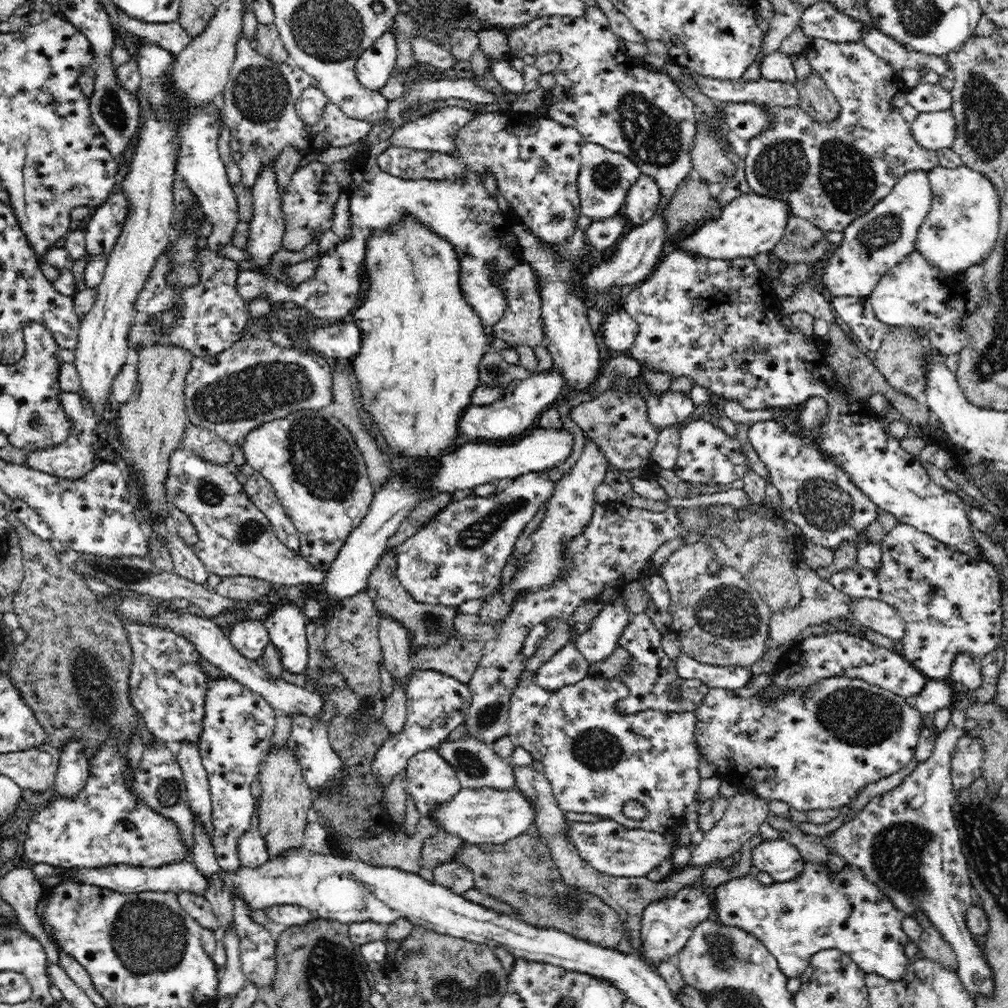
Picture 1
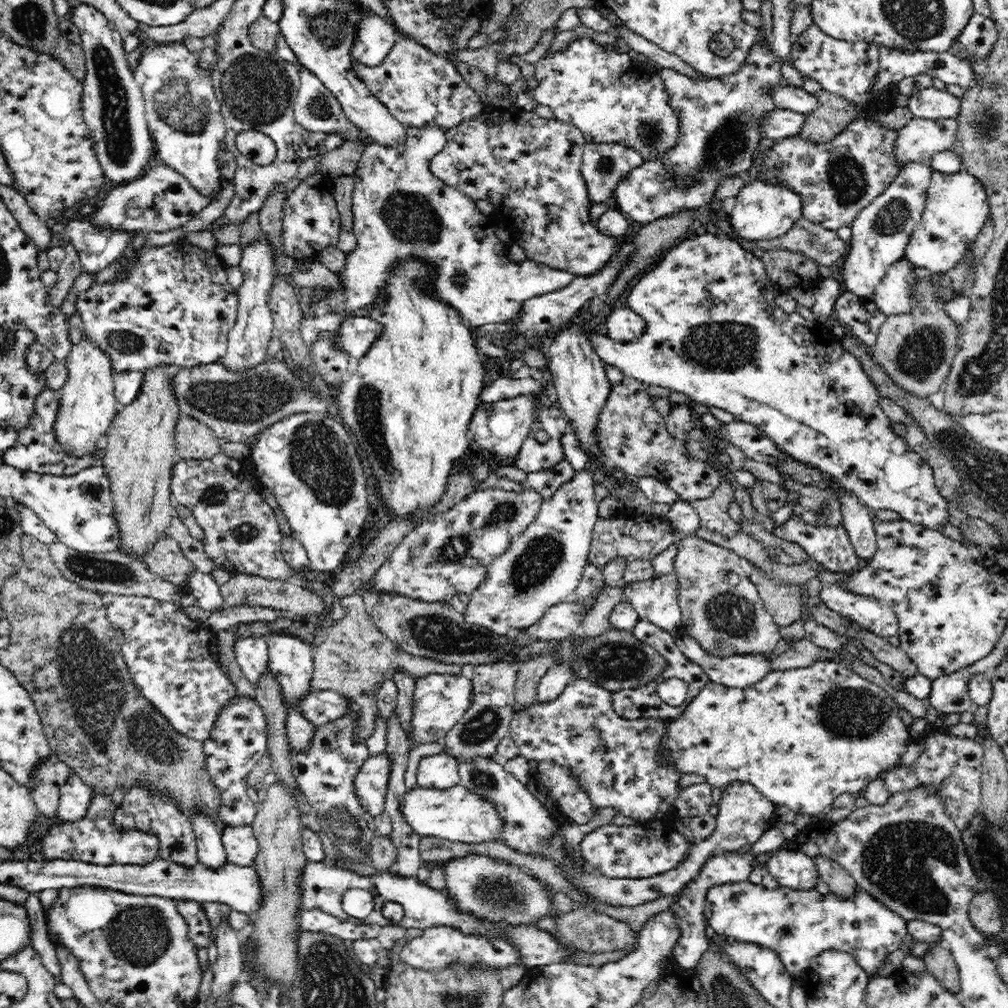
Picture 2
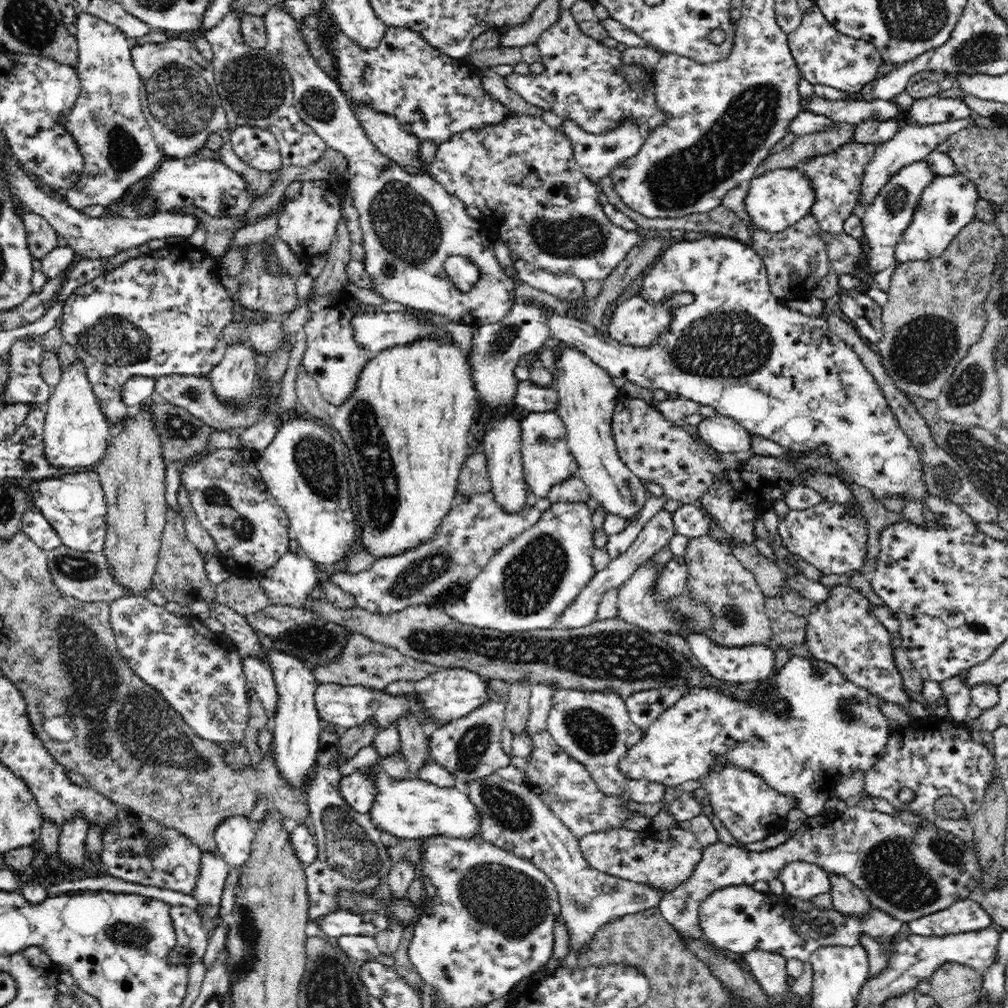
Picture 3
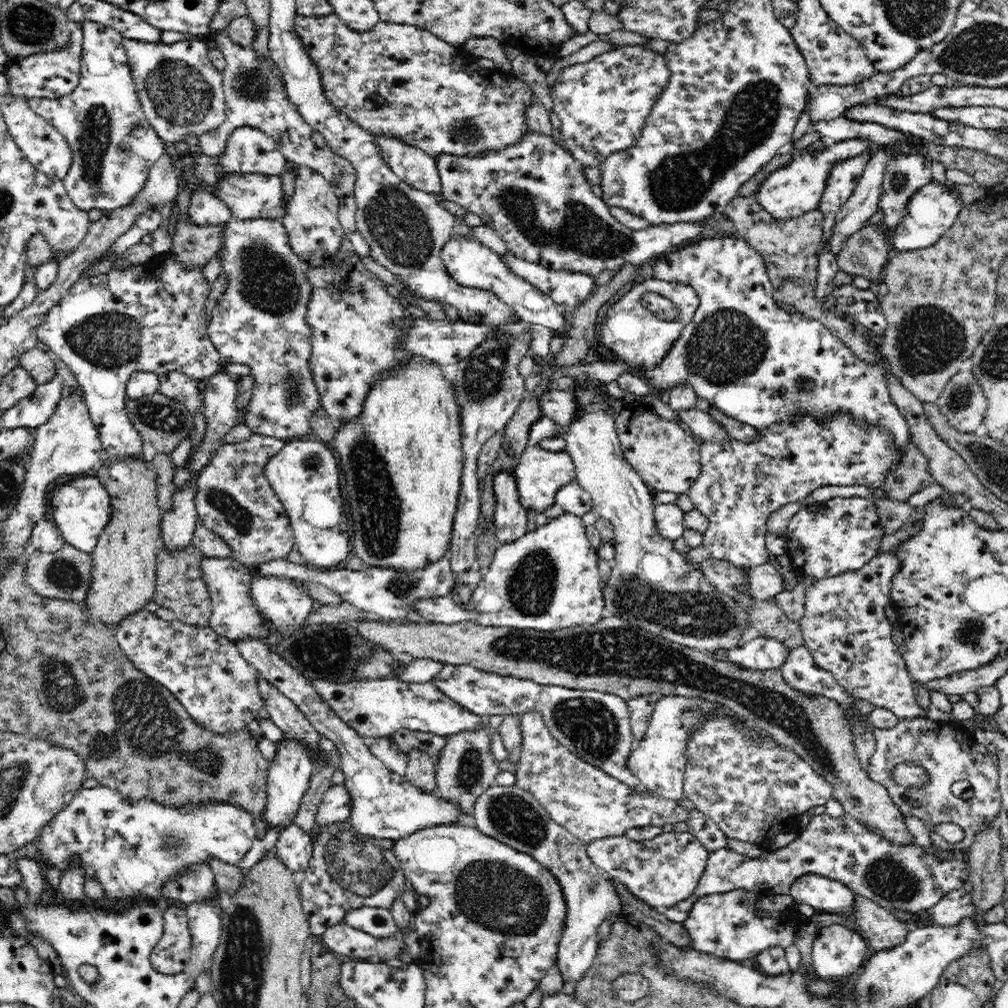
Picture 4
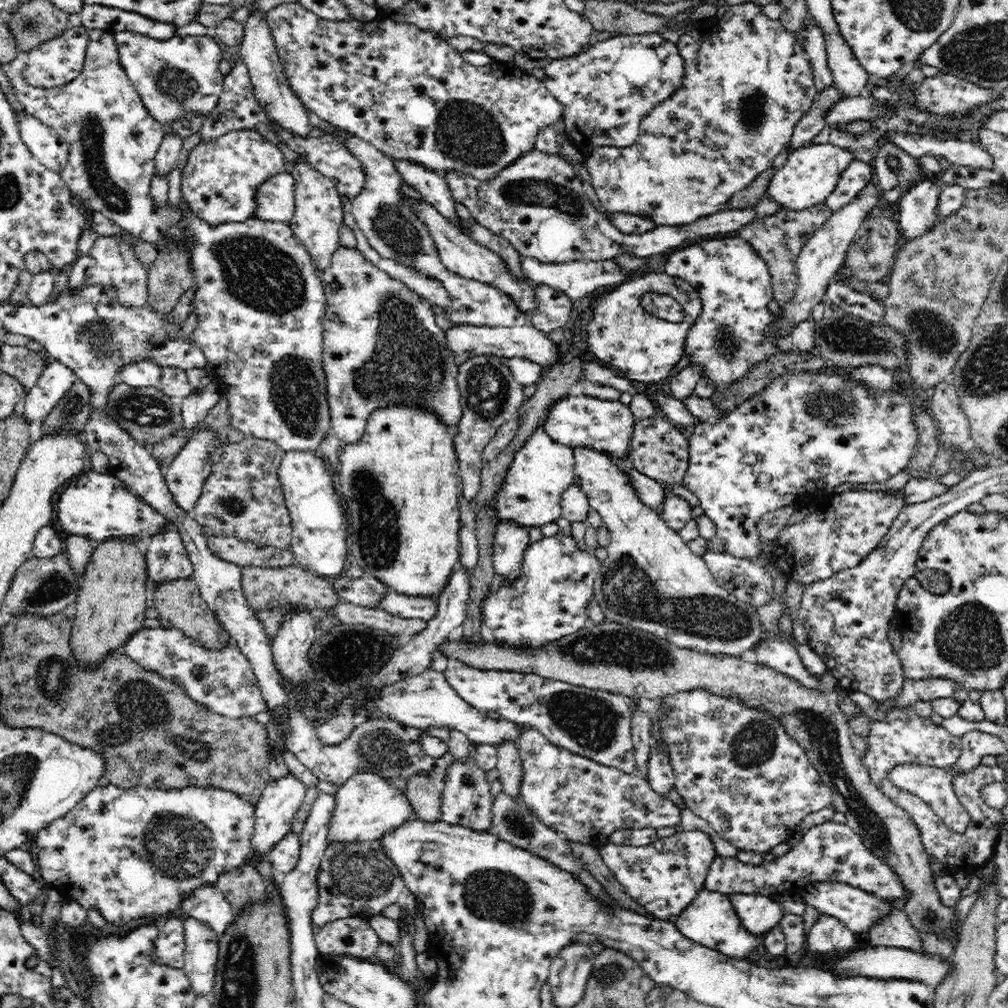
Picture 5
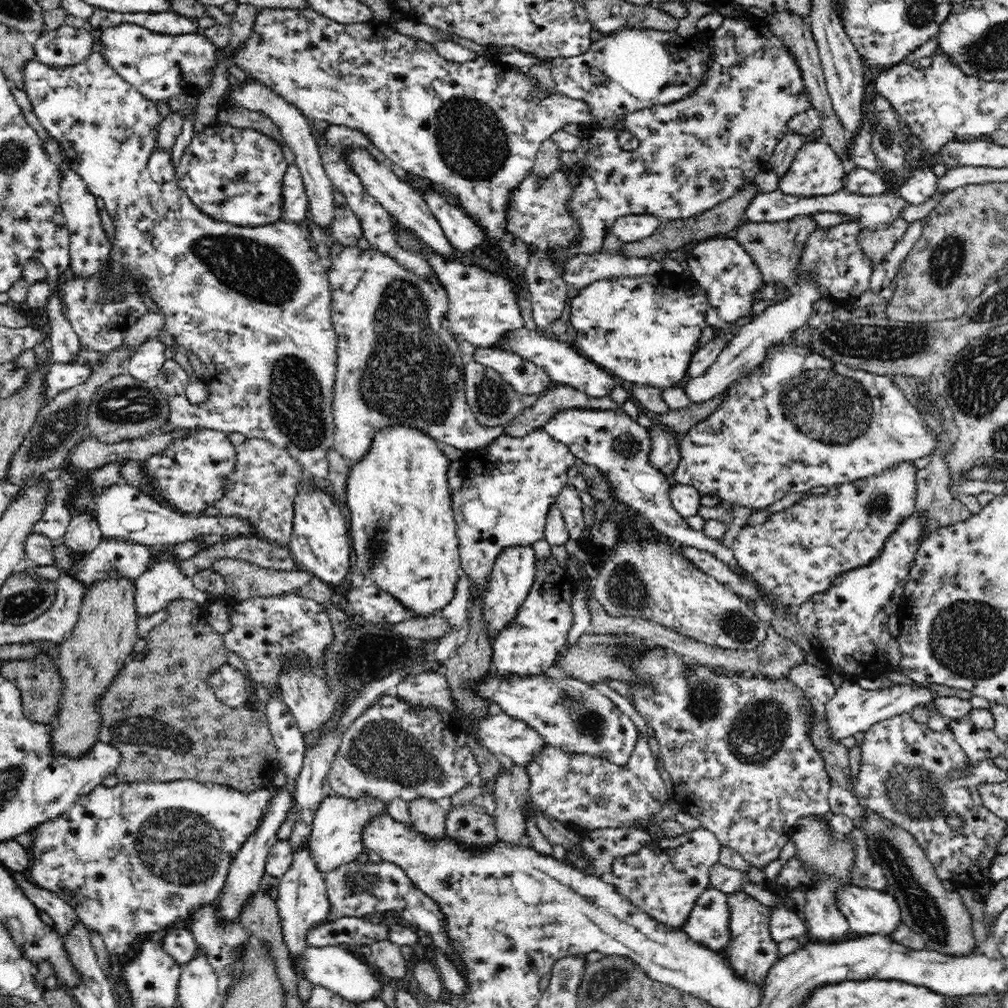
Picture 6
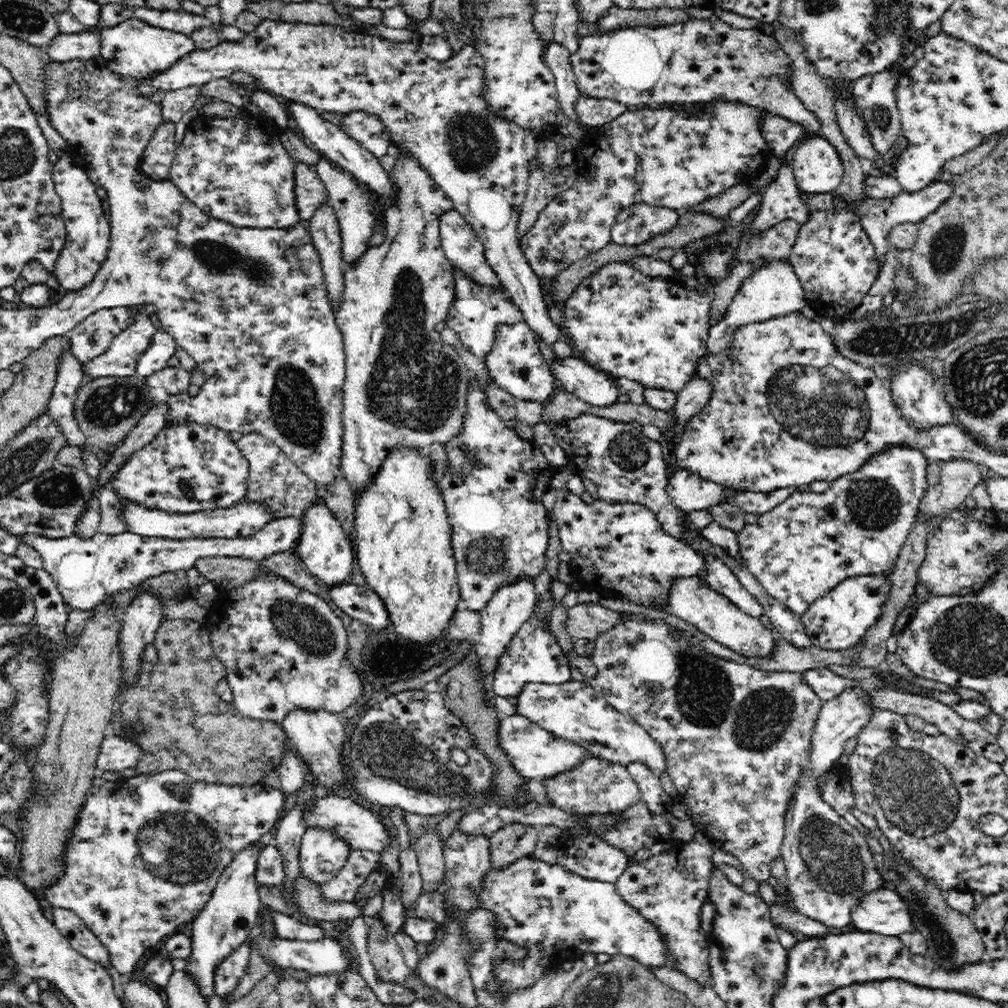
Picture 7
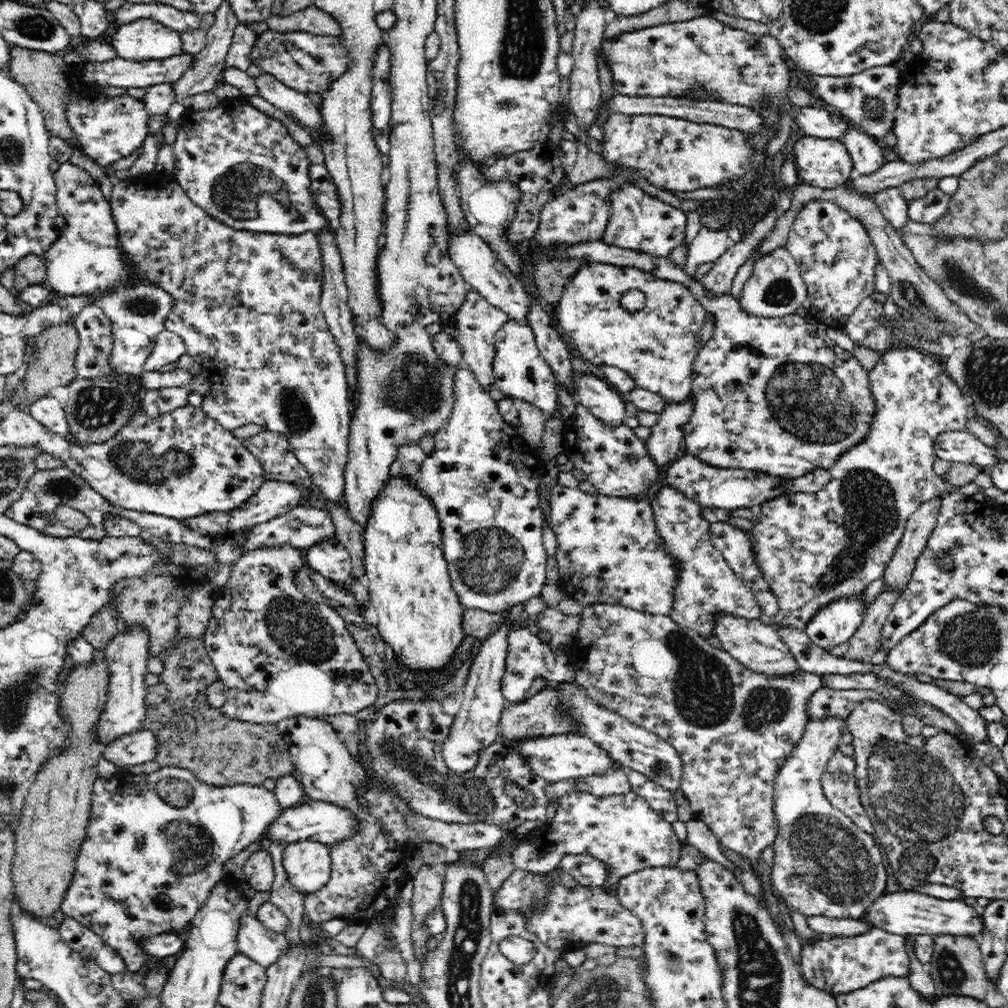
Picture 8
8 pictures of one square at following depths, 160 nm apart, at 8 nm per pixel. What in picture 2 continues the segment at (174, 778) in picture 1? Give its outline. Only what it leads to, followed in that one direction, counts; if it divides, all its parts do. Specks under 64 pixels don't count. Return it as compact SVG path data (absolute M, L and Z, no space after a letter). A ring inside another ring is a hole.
M132 788L112 816L114 825L120 829L138 829L146 833L156 833L160 840L160 859L176 862L187 868L199 863L197 838L191 821L177 810L173 800L163 800L163 796L151 796L145 788Z

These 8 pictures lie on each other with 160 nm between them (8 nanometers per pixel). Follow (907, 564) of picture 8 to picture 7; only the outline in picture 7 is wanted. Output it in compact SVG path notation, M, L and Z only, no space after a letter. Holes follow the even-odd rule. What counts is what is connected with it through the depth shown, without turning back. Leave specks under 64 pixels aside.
M966 460L938 461L940 482L929 487L919 504L922 521L932 523L939 515L947 516L971 495L970 491L983 477L978 466Z

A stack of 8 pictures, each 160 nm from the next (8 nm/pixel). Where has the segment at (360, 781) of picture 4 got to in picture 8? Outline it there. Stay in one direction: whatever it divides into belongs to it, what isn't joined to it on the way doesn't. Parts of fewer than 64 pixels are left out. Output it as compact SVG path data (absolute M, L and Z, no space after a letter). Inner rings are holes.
M312 839L288 843L281 858L286 879L298 895L312 895L329 882L330 858L325 844Z

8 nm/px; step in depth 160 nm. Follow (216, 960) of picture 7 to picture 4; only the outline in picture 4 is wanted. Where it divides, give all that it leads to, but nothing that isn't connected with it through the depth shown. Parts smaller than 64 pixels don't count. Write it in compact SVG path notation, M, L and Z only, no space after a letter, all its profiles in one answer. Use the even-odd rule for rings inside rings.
M282 739L277 744L276 755L269 762L267 784L265 789L265 804L261 810L264 820L267 822L267 828L281 826L281 832L291 826L294 822L295 814L301 805L304 793L308 790L310 779L316 771L309 754L303 750L293 740Z

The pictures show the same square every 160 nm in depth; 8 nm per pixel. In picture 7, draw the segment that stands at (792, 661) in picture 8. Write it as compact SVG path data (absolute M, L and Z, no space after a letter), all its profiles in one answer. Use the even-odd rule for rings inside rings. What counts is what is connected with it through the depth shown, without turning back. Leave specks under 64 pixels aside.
M697 576L680 578L672 584L670 604L666 606L665 611L682 618L684 622L692 624L699 632L704 632L712 640L732 649L744 658L770 658L775 652L777 635L774 631L762 625L759 618L742 612L724 595L717 594L712 588L705 586Z

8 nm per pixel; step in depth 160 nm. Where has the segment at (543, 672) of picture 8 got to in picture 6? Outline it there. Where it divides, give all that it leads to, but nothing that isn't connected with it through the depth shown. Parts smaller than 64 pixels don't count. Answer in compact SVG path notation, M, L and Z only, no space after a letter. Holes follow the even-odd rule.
M552 555L549 559L535 562L535 582L516 613L514 624L504 628L496 636L496 640L492 640L492 662L496 667L490 668L490 672L497 674L499 678L510 678L510 676L526 678L546 676L542 674L542 670L546 671L557 666L559 652L566 644L566 637L574 624L570 599L575 590L569 585L571 578L566 571ZM558 579L566 582L560 587Z

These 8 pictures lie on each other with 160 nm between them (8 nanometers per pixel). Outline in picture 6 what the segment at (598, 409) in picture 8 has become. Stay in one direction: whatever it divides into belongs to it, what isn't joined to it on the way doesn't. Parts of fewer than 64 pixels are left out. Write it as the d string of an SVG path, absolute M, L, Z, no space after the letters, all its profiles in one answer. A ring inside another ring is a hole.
M526 327L515 331L508 330L508 333L504 333L500 342L496 345L514 349L524 358L544 369L550 377L550 381L568 385L570 388L576 388L576 391L580 391L590 399L603 399L604 396L610 397L612 390L618 384L615 381L615 377L610 376L609 372L604 371L603 368L600 368L591 360L586 360L583 356L580 356L580 353L576 352L574 347L569 346L566 342L558 341L554 336L549 337L544 332L544 329L540 327L534 330Z

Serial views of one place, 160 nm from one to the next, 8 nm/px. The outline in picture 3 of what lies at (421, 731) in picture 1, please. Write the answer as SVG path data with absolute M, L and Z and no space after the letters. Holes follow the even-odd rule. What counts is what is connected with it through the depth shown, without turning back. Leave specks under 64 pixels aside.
M441 669L413 683L414 693L418 693L419 700L422 700L424 711L428 715L434 715L440 726L446 726L448 722L470 714L475 708L482 707L490 700L488 679L470 669ZM363 768L354 773L345 776L337 785L337 790L340 791L340 796L348 806L352 807L354 811L360 814L367 814L369 806L372 805L373 800L373 784Z

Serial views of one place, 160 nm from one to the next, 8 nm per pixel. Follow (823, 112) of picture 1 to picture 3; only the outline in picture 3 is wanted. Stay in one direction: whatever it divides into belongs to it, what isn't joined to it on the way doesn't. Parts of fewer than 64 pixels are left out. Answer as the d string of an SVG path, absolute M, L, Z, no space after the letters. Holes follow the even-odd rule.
M839 122L820 132L799 135L782 151L768 155L762 163L768 171L777 168L792 168L813 156L838 150L843 144L852 141L853 133L854 125Z

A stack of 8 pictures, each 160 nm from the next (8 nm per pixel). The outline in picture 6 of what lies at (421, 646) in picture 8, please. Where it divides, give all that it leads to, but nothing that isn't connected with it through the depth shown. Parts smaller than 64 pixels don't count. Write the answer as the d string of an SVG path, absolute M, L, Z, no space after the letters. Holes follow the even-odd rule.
M388 428L388 432L376 436L376 444L372 444L371 451L364 456L360 468L350 466L348 473L345 494L350 509L350 538L356 554L356 568L368 583L388 591L411 615L428 616L444 608L452 600L460 577L460 541L446 476L451 461L441 447L428 435L412 428Z

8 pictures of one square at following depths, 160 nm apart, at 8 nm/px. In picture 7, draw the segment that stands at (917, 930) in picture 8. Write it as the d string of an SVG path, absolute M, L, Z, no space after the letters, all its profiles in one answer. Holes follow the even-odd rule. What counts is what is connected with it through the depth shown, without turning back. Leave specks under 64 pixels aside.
M883 886L854 908L851 926L857 931L899 937L915 931L910 911L910 906L900 894Z

